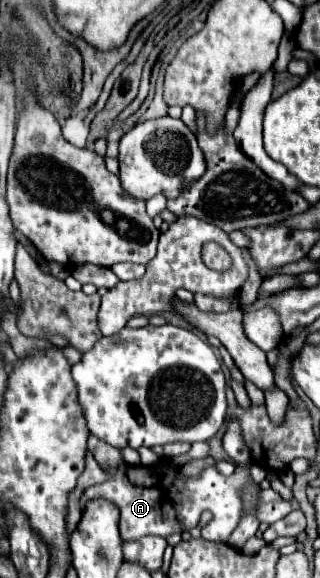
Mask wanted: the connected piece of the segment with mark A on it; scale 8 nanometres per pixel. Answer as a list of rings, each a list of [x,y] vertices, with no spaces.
[[[160,463],[154,469],[120,465],[118,469],[112,469],[108,473],[112,475],[112,479],[86,489],[84,497],[80,499],[80,505],[84,507],[90,499],[98,497],[116,503],[120,507],[120,535],[126,541],[140,539],[144,535],[168,537],[174,531],[188,531],[190,527],[200,525],[200,515],[204,511],[210,511],[212,519],[202,527],[202,537],[208,541],[226,543],[242,517],[244,509],[240,493],[250,479],[250,473],[246,469],[238,469],[234,475],[224,477],[214,467],[204,469],[198,479],[178,479],[178,467],[172,463]]]

